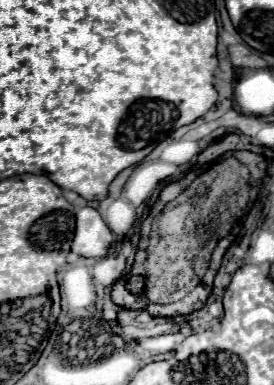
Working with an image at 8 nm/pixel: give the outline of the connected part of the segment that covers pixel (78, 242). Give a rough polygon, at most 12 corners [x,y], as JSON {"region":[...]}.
{"region":[[98,210],[76,214],[72,252],[102,258],[114,242]]}

